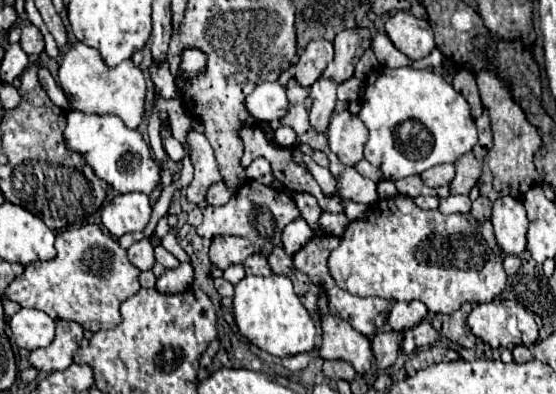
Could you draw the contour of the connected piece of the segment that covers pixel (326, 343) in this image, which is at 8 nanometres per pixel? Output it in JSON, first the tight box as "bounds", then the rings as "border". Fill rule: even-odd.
{"bounds":[319,297,371,375],"border":[[[319,297],[321,311],[321,341],[319,355],[321,359],[341,359],[353,365],[359,375],[365,375],[371,369],[371,343],[365,335],[357,333],[347,321],[335,317],[327,309],[327,299]]]}

